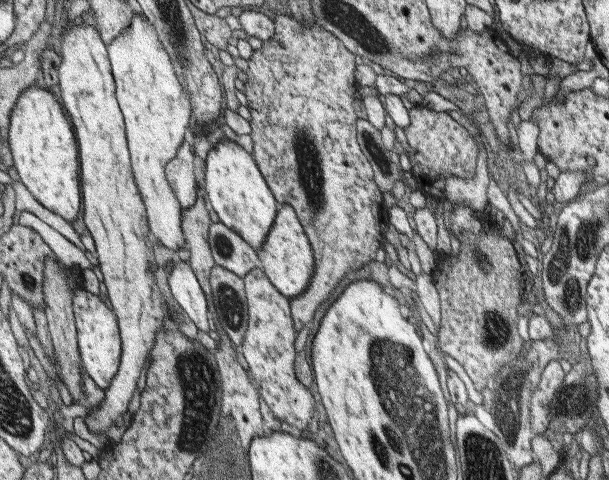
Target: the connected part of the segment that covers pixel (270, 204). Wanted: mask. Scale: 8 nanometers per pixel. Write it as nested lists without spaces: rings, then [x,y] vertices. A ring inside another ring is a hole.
[[[222,140],[208,150],[204,170],[205,198],[219,215],[220,223],[242,236],[244,242],[258,252],[272,226],[276,202],[254,157],[233,141]]]

